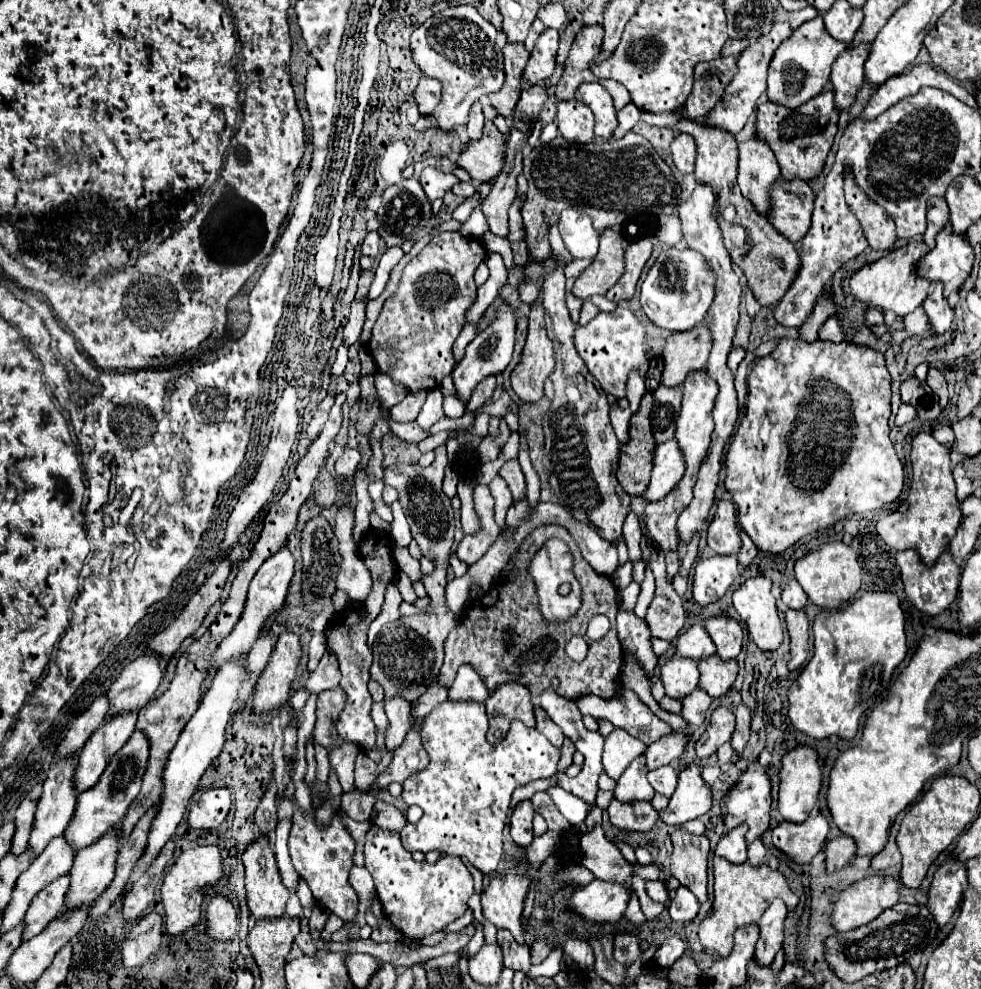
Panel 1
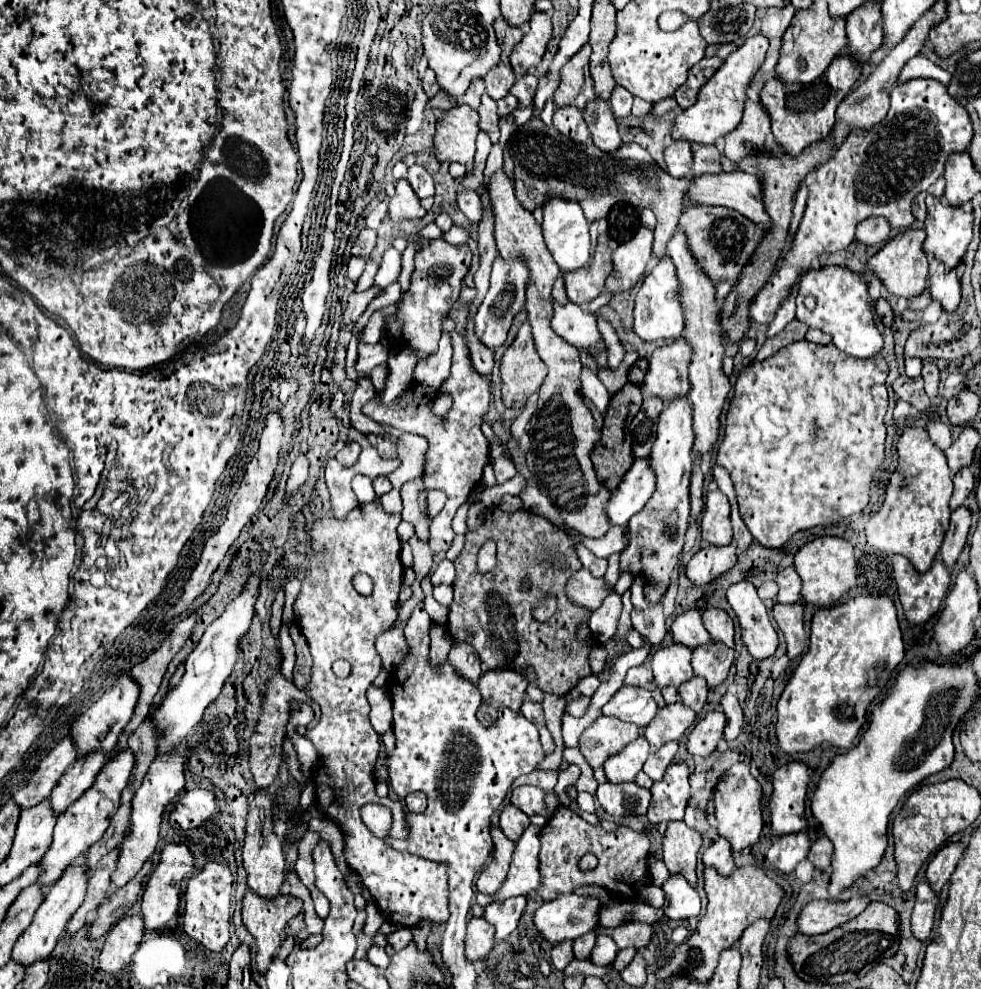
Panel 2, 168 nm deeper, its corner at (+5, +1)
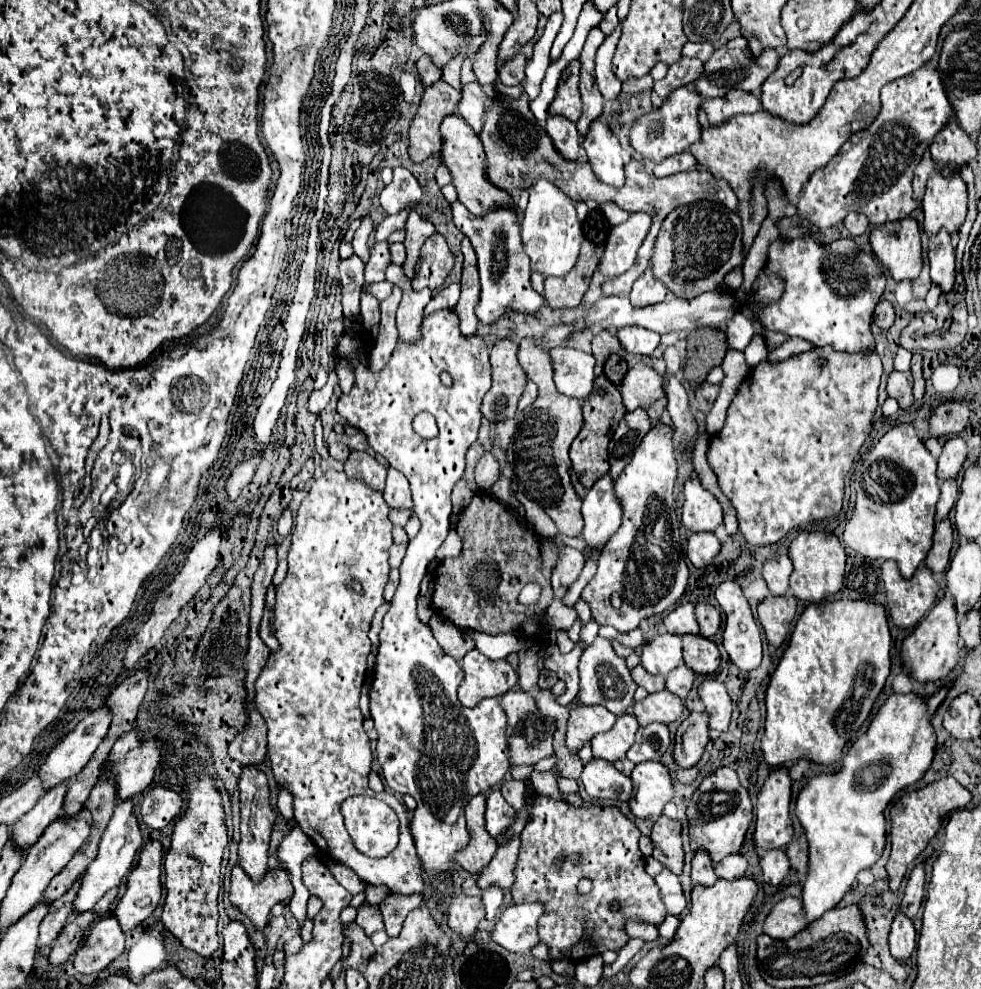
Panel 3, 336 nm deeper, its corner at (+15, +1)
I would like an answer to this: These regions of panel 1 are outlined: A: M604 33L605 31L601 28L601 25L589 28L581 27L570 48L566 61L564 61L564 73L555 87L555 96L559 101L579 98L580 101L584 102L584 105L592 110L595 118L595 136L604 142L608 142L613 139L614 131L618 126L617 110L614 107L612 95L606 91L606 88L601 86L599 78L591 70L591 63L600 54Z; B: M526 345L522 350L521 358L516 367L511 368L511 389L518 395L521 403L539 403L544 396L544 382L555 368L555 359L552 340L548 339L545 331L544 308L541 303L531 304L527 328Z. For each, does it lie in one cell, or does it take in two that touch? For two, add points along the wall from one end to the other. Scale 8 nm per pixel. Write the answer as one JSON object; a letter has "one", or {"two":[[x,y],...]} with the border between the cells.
{"A":{"two":[[598,82],[583,82],[578,87],[576,93],[578,97]]},"B":"one"}

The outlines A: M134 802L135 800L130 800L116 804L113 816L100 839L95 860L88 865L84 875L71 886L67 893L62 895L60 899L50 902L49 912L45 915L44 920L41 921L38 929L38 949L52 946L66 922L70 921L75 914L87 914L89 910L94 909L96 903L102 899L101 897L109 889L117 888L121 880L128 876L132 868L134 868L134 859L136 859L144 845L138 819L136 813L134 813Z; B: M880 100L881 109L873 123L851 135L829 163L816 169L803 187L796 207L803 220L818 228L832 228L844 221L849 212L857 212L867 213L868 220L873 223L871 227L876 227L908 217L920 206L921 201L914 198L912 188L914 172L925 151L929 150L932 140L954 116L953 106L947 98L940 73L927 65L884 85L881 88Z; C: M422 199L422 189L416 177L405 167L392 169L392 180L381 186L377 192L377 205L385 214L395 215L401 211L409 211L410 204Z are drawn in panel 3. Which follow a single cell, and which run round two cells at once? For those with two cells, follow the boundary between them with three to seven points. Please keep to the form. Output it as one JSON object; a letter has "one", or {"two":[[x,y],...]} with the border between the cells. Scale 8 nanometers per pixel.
{"A":{"two":[[79,881],[78,889],[71,901],[71,908],[75,913]]},"B":"one","C":"one"}

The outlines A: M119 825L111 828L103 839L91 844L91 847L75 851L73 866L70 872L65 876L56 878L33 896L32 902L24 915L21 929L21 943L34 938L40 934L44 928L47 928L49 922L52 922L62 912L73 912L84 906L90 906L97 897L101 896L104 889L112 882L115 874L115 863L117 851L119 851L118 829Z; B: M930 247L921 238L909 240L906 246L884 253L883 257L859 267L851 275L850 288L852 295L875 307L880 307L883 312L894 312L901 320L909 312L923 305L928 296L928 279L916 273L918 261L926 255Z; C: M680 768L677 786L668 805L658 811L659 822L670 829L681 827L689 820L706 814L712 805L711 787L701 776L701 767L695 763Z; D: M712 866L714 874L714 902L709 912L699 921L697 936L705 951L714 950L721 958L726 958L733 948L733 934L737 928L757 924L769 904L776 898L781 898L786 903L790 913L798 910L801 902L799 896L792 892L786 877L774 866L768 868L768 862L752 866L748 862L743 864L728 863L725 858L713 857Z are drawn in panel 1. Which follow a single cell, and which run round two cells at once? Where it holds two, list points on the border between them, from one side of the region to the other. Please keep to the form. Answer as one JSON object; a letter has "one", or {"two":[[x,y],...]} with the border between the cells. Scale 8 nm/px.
{"A":{"two":[[67,874],[68,885],[62,906],[64,911]]},"B":"one","C":"one","D":"one"}

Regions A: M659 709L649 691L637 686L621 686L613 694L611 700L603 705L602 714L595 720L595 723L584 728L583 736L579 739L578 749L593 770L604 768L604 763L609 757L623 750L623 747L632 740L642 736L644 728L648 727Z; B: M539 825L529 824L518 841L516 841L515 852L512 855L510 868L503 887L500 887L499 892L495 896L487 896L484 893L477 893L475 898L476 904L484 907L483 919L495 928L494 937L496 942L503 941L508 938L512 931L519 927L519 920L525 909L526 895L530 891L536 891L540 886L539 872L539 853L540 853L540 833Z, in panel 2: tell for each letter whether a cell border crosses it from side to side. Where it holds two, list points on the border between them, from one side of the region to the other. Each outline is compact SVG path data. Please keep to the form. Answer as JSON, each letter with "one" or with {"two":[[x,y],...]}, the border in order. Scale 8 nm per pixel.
{"A":{"two":[[601,714],[616,716],[626,722],[633,722],[642,731]]},"B":{"two":[[524,896],[515,895],[502,899],[493,899],[484,907]]}}

